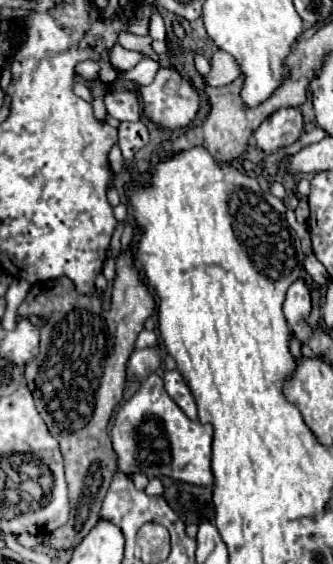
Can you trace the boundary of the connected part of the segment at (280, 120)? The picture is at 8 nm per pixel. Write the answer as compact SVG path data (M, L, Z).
M282 108L264 120L252 134L256 148L270 154L278 148L290 146L302 132L302 114L298 108Z

